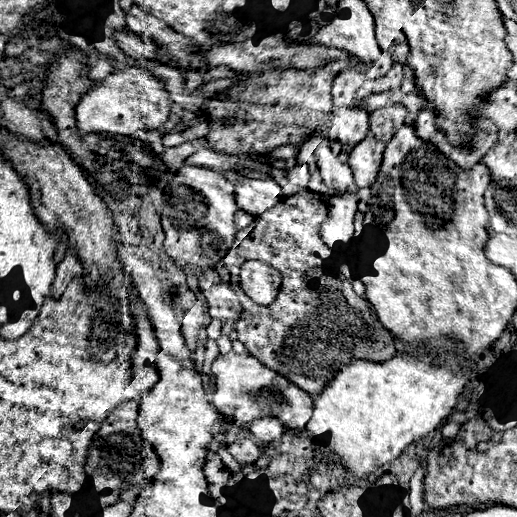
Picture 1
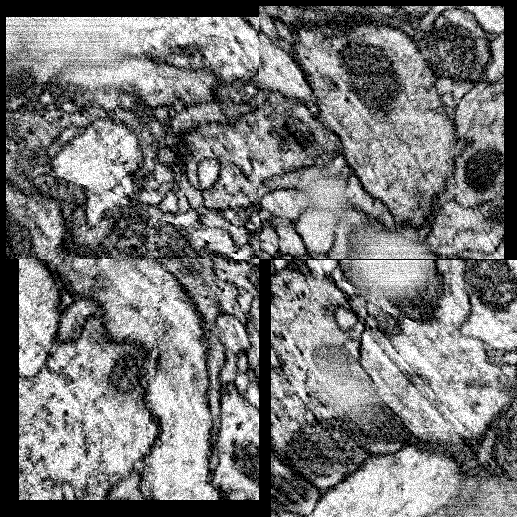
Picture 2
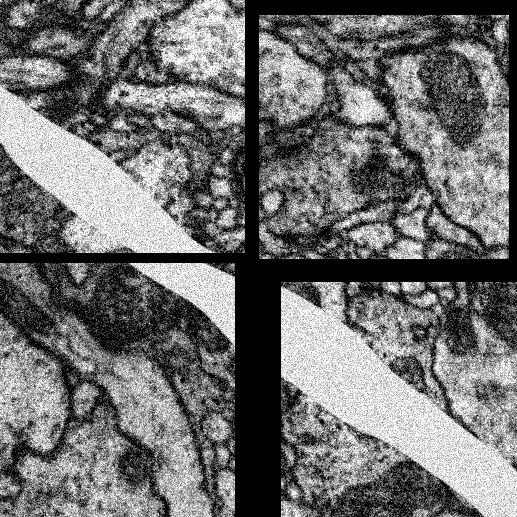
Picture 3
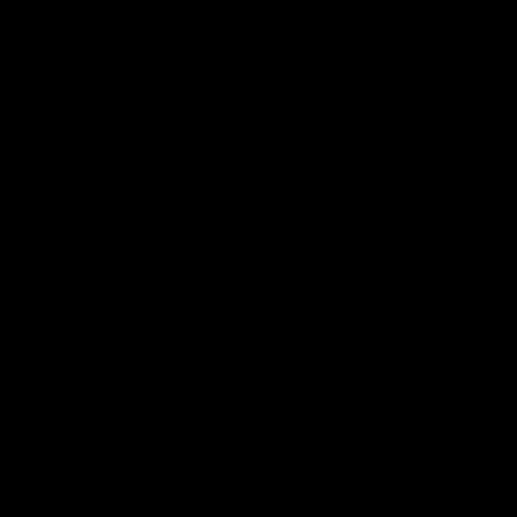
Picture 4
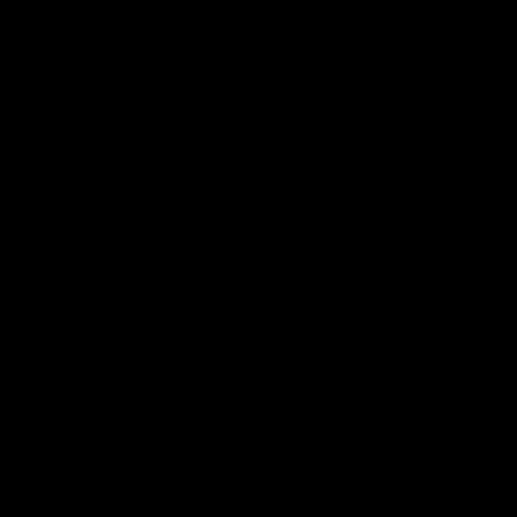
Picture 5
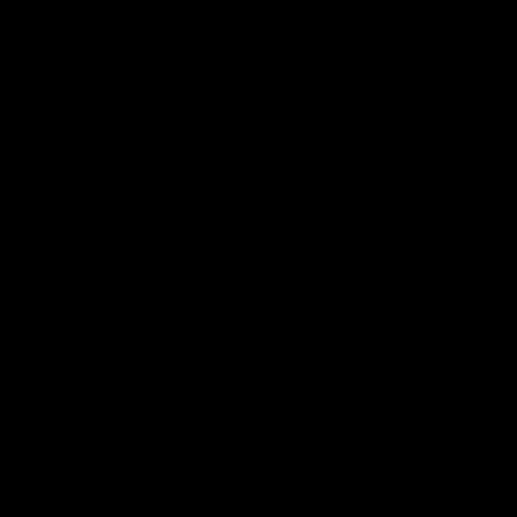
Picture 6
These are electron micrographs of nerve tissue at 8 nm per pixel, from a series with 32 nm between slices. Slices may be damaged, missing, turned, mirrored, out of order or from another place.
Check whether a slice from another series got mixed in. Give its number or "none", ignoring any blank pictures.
none

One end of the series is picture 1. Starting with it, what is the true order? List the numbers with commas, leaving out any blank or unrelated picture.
1, 2, 3

